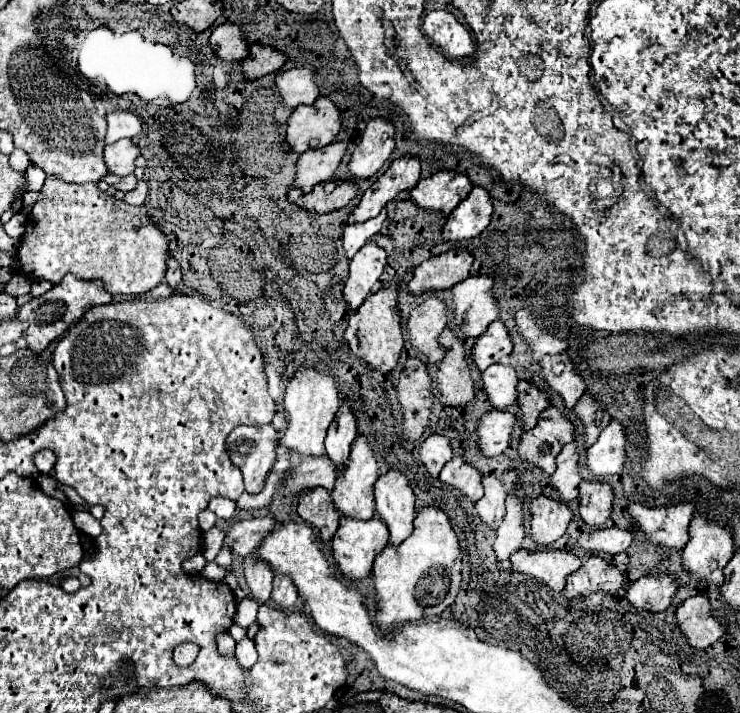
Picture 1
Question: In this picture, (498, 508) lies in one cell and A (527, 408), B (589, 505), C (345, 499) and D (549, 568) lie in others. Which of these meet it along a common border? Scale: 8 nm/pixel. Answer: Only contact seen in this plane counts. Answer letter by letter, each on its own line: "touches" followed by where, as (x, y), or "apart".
A: apart
B: apart
C: apart
D: apart

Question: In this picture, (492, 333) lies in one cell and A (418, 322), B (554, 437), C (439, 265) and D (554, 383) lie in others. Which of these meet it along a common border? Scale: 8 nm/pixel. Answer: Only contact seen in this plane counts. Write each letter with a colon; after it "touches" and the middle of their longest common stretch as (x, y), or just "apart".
A: apart
B: apart
C: apart
D: apart

